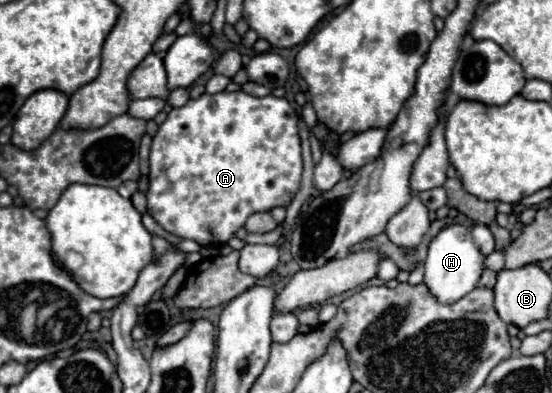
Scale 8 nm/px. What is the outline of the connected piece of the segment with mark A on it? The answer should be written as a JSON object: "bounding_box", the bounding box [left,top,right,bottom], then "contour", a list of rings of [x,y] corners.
{"bounding_box":[148,92,302,246],"contour":[[[244,92],[202,94],[182,108],[172,108],[152,142],[148,214],[168,232],[192,238],[202,246],[226,244],[246,218],[254,212],[268,212],[274,206],[288,206],[298,192],[302,176],[302,154],[298,118],[286,98],[256,98]]]}

